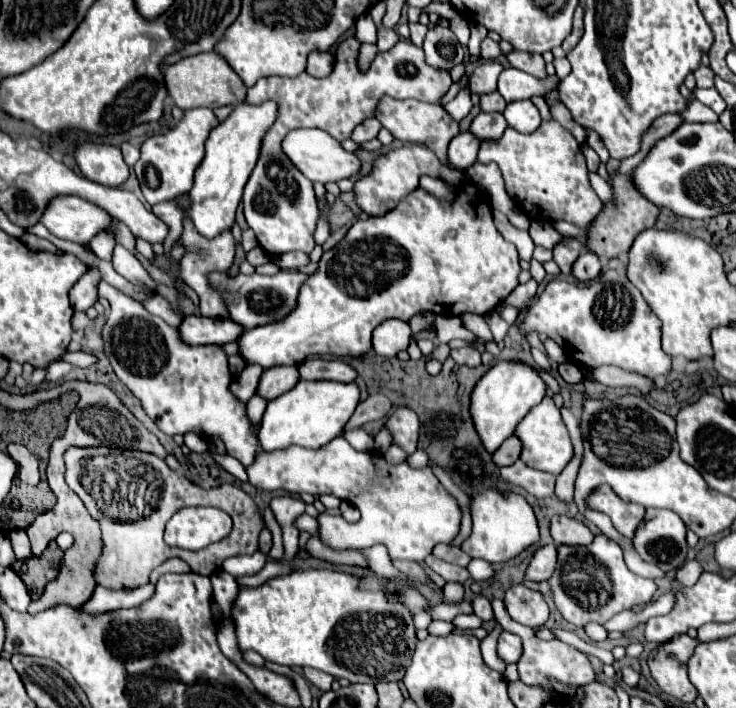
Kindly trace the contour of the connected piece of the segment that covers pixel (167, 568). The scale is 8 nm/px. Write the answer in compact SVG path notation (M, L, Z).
M170 558L170 560L166 560L164 564L160 564L158 568L154 568L150 582L156 584L156 580L158 580L162 574L166 574L166 572L190 572L190 566L188 566L184 560L180 560L180 558Z

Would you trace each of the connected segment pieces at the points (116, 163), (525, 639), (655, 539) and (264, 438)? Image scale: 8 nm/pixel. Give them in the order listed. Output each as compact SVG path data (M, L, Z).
M82 144L74 154L84 178L106 186L122 186L128 180L128 166L118 146Z
M492 600L492 608L494 608L496 620L502 624L502 628L504 628L506 632L518 634L518 636L522 638L524 652L522 652L522 658L518 660L518 672L520 672L520 680L522 680L524 684L530 684L530 686L540 684L540 686L544 686L544 688L550 688L548 676L554 676L554 678L558 678L558 680L562 680L562 682L566 682L566 684L590 684L590 682L596 680L596 672L594 672L594 668L592 668L592 662L588 664L588 674L586 674L586 680L584 680L584 656L586 656L584 652L580 652L580 650L576 650L574 646L564 644L564 642L560 642L560 640L538 640L538 638L534 636L534 630L532 630L532 628L526 628L526 626L514 622L514 620L508 616L508 612L506 612L506 608L504 608L504 604L502 604L502 600Z
M646 510L646 518L632 542L646 562L656 564L664 572L678 570L686 560L686 524L672 510Z
M298 382L290 392L268 402L258 430L258 442L266 452L286 450L294 444L304 448L320 448L342 434L342 428L352 416L358 398L360 390L354 382Z

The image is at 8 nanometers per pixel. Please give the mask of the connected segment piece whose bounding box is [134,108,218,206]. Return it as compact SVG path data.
M192 108L184 112L184 118L166 134L150 136L142 144L142 156L136 162L134 170L140 180L142 194L148 204L158 204L164 200L174 200L176 196L188 192L192 188L194 170L198 168L204 156L204 140L208 138L210 130L218 126L218 118L210 108Z

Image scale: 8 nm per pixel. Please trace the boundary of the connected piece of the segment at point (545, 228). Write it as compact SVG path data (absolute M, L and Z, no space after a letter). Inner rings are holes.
M530 219L528 232L532 240L534 240L534 244L544 246L544 248L552 248L562 238L562 234L558 234L552 228L552 224L544 222L544 220Z

